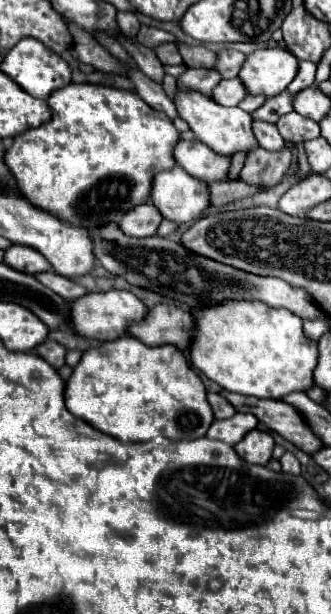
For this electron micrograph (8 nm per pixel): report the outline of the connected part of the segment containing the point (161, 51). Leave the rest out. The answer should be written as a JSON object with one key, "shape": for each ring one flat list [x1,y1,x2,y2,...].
{"shape":[[165,43,165,45,157,47,155,51,157,51,159,59,161,59,163,63,167,63,167,65,177,65,177,63,181,63,181,55,179,55,179,51,177,51,177,47,175,47,173,43]]}

